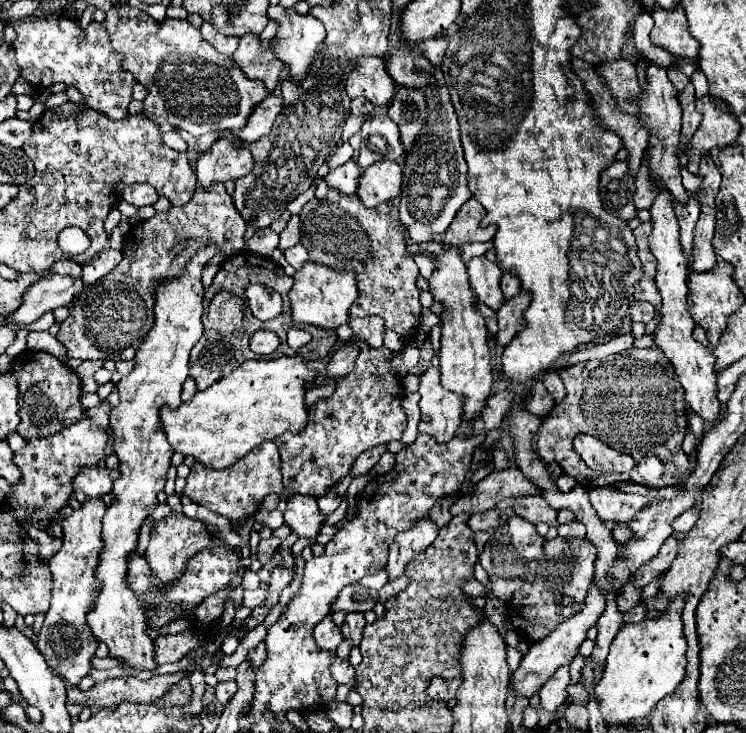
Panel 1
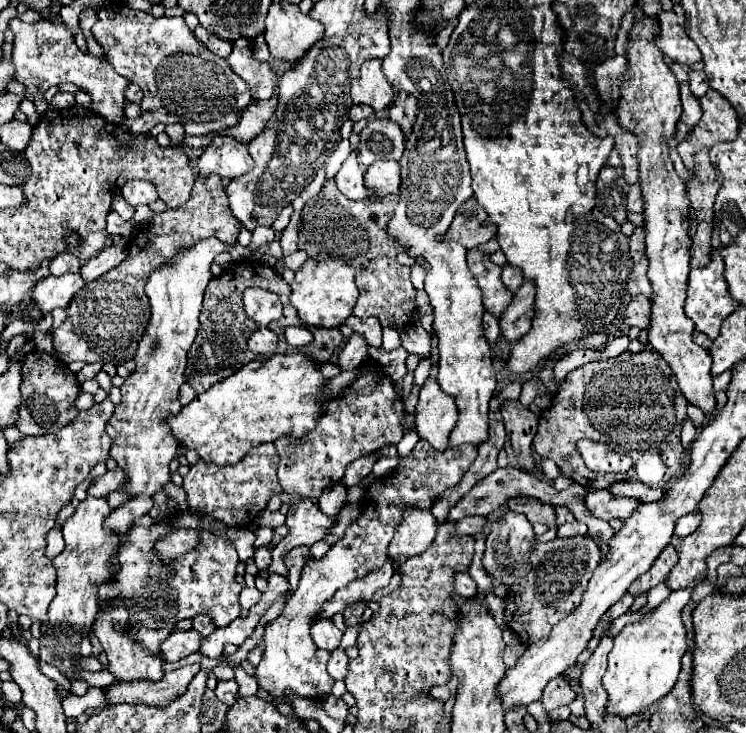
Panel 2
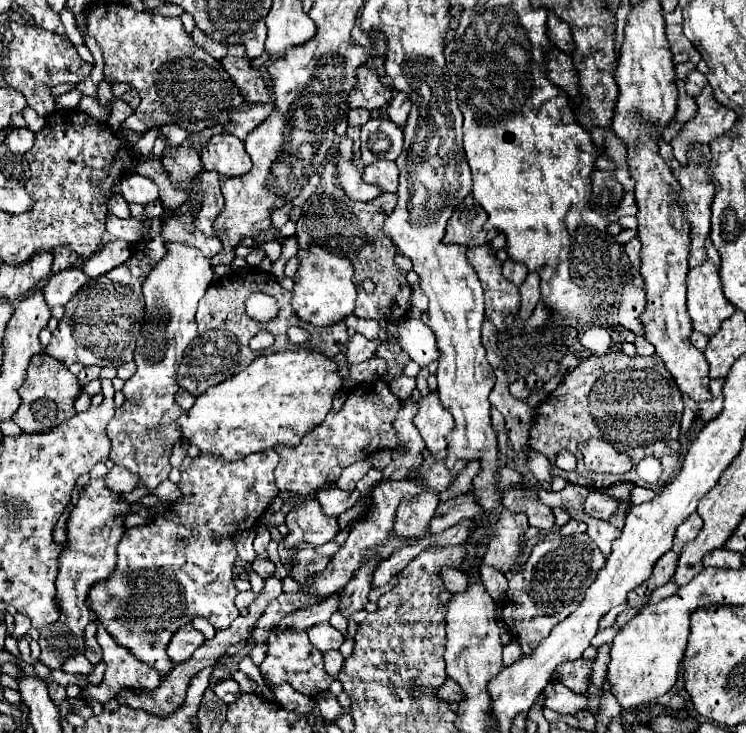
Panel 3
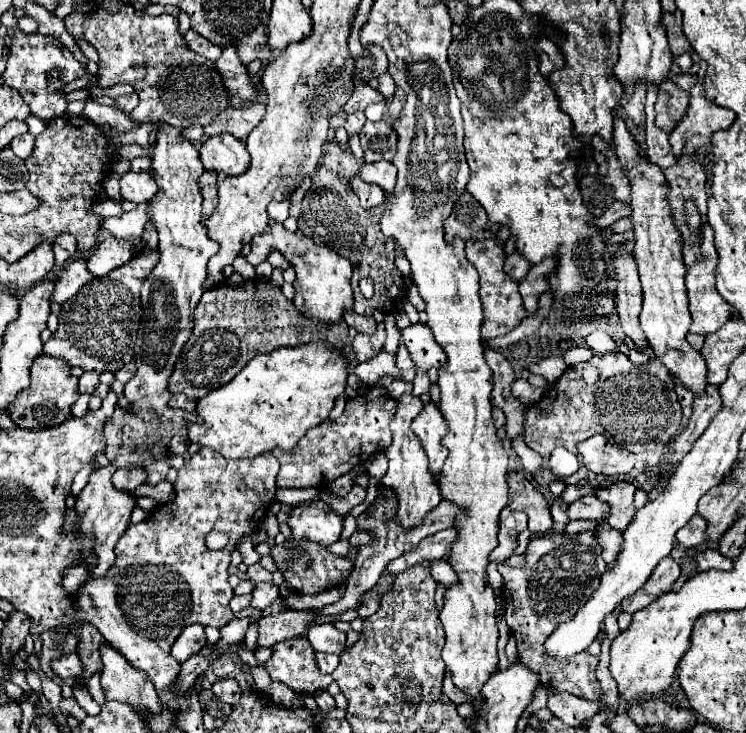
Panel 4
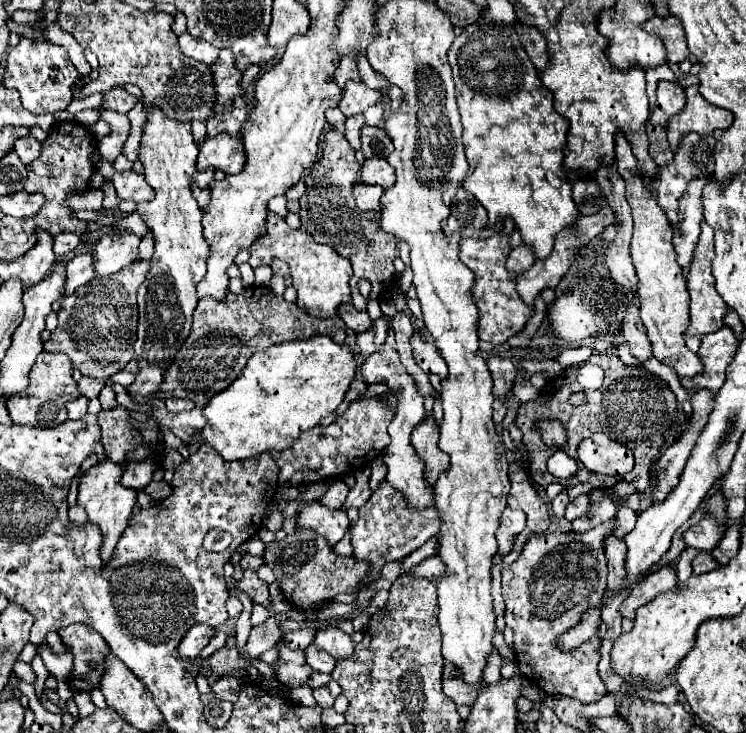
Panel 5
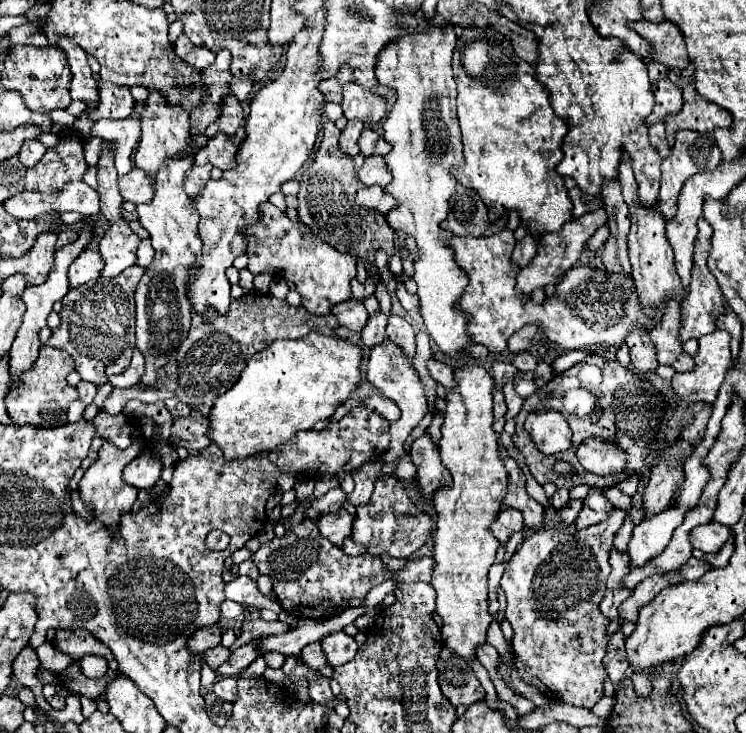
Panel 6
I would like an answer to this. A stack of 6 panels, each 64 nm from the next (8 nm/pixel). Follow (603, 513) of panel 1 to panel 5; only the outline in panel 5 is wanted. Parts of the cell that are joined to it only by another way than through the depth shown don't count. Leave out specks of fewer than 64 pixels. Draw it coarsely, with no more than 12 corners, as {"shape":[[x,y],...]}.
{"shape":[[578,496],[566,506],[564,518],[576,520],[588,510],[588,496]]}

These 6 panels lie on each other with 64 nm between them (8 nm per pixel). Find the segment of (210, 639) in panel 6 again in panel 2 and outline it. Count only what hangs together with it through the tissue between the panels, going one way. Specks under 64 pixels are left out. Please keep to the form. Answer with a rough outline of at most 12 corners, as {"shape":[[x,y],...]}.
{"shape":[[194,628],[172,632],[160,648],[166,662],[198,652],[202,636]]}

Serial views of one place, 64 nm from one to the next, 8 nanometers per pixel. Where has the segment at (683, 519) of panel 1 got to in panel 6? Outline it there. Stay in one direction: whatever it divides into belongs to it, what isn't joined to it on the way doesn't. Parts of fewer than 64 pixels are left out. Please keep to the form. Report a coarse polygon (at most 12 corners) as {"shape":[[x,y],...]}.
{"shape":[[716,522],[692,530],[692,546],[716,554],[730,530]]}

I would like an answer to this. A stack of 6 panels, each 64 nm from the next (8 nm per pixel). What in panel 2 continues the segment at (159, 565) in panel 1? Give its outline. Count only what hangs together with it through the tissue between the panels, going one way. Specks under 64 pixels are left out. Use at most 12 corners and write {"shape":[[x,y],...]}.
{"shape":[[174,528],[156,544],[162,560],[190,552],[196,532]]}

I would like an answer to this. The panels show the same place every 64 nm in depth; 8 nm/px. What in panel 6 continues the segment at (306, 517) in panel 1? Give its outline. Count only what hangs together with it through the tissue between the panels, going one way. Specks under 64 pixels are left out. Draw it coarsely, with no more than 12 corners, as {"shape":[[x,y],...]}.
{"shape":[[344,508],[320,516],[318,528],[336,546],[352,536],[354,516]]}

